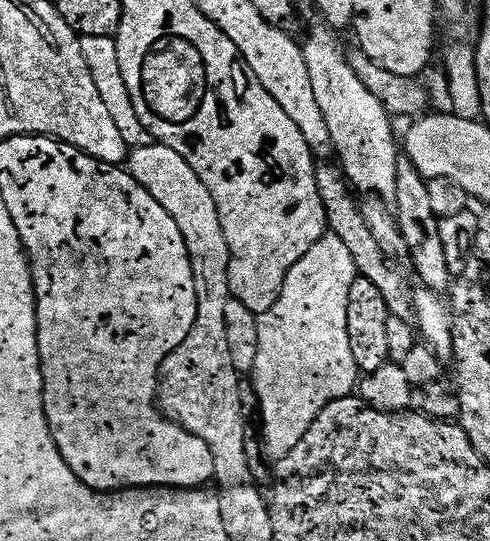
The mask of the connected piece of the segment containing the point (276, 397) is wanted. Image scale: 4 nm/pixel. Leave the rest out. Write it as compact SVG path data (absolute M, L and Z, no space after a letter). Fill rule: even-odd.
M327 234L319 238L319 242L315 242L315 246L311 246L311 250L295 262L295 266L291 266L291 274L287 274L279 302L256 317L257 357L253 364L251 360L251 372L253 368L253 388L257 391L255 400L259 405L263 448L270 457L280 458L295 450L295 446L299 446L299 438L311 430L311 422L319 418L321 411L339 398L354 395L358 387L359 373L351 354L351 338L347 338L349 288L358 278L355 258L351 258L347 245L339 242L337 236Z

